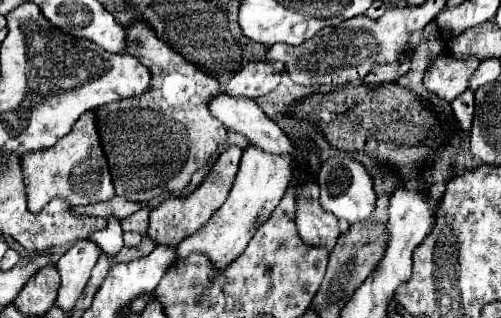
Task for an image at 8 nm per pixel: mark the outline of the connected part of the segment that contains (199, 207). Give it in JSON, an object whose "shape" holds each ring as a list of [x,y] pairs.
{"shape":[[[228,148],[220,154],[220,158],[214,162],[210,174],[206,176],[206,180],[200,184],[200,188],[196,192],[192,192],[186,198],[170,198],[164,200],[160,206],[156,206],[156,210],[150,212],[150,224],[148,224],[148,232],[146,236],[156,244],[156,246],[178,246],[186,236],[198,232],[214,214],[214,210],[218,210],[218,206],[222,206],[222,202],[228,196],[228,190],[234,182],[234,176],[238,172],[238,164],[240,164],[240,156],[242,150],[240,148]]]}

